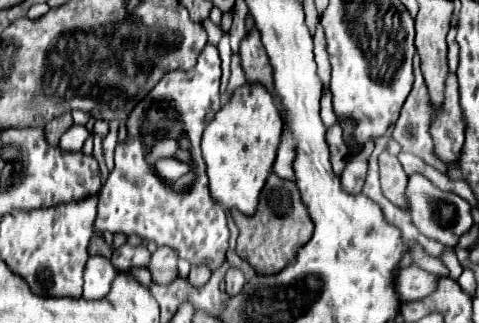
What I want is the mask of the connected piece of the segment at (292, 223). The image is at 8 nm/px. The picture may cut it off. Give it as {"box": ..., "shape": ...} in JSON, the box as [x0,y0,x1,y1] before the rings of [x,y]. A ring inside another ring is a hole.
{"box":[232,173,314,275],"shape":[[[274,173],[268,177],[266,187],[262,189],[256,215],[246,217],[240,211],[232,211],[232,219],[240,229],[236,253],[248,261],[258,275],[274,275],[288,263],[294,263],[298,249],[310,241],[314,227],[296,183],[286,183]]]}

